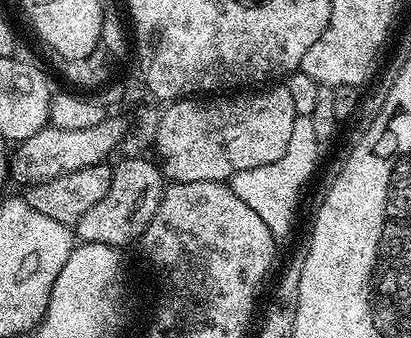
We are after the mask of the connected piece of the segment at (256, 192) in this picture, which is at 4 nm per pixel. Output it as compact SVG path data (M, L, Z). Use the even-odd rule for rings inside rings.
M297 115L294 133L290 133L290 145L286 145L286 153L282 153L278 161L270 165L258 165L258 169L246 169L230 180L234 193L238 193L240 200L246 201L246 205L250 205L250 209L254 209L254 213L266 221L266 226L277 241L284 241L296 223L296 206L300 203L304 186L311 181L320 163L320 151L322 144L314 134L312 116Z

